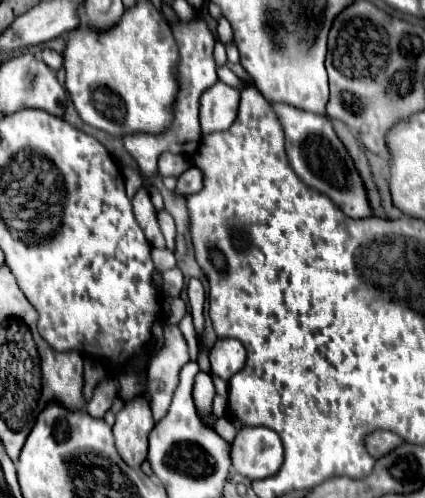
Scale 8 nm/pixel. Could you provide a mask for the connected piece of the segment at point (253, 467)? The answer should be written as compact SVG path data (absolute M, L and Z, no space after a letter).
M241 428L237 438L233 440L233 468L251 480L271 476L281 468L281 460L283 460L281 438L277 436L277 432L269 428Z

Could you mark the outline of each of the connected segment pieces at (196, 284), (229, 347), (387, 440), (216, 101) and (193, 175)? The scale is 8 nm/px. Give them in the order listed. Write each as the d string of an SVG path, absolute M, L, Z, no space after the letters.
M191 278L187 284L187 294L189 294L189 304L191 304L191 316L195 330L201 334L203 330L203 302L205 302L205 292L203 284L197 278Z
M233 338L219 340L209 352L211 372L227 380L245 366L245 358L247 358L247 352L239 340L233 340Z
M377 430L365 438L365 446L369 448L373 458L381 458L381 456L393 452L393 448L401 446L403 442L405 440L401 436L397 436L393 432L385 432L385 430Z
M217 80L215 86L211 86L207 92L201 94L201 106L199 106L199 122L203 136L213 132L227 130L239 108L239 92L225 82Z
M191 166L187 172L181 174L181 178L177 180L177 194L183 196L183 194L195 194L195 192L201 192L203 188L203 172L197 168L197 166Z

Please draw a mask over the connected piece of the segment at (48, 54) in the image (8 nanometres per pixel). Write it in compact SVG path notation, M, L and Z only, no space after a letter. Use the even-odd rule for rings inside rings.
M45 48L45 50L41 52L41 58L43 58L43 62L45 62L49 68L53 68L53 70L61 68L61 64L63 64L61 54L55 52L55 50L49 50L49 48Z

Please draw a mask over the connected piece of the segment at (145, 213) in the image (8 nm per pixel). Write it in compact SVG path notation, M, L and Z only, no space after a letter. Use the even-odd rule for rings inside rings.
M141 188L135 198L133 198L133 214L135 214L135 220L137 224L141 226L143 234L147 236L147 240L157 246L157 248L163 248L165 246L165 240L163 240L163 234L159 230L159 222L157 222L157 210L153 208L151 200L149 200L149 194L145 188Z

